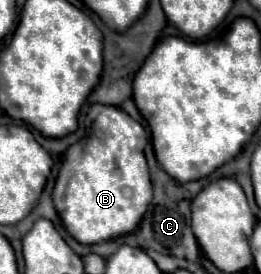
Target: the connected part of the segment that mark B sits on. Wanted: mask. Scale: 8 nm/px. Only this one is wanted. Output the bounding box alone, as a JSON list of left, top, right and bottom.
[53,104,151,244]

